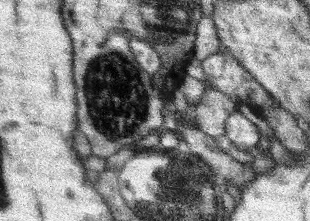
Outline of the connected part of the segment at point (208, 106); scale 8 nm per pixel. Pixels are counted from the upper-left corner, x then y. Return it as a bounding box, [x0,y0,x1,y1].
[195,82,237,138]

